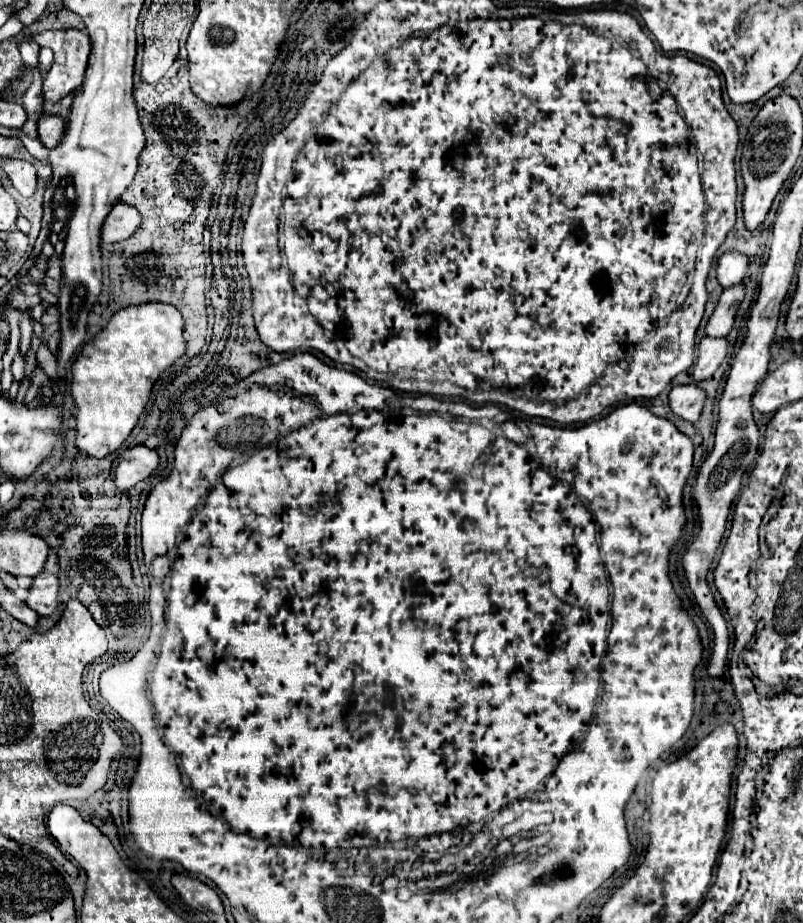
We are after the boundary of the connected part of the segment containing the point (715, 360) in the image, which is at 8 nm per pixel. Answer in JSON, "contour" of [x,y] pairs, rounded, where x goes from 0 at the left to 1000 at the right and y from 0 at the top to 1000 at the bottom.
{"contour":[[[874,365],[872,374],[869,374],[869,389],[867,389],[867,395],[862,400],[864,413],[877,413],[877,411],[887,408],[887,404],[902,391],[904,380],[907,380],[907,374],[904,374],[902,365],[899,367]]]}

